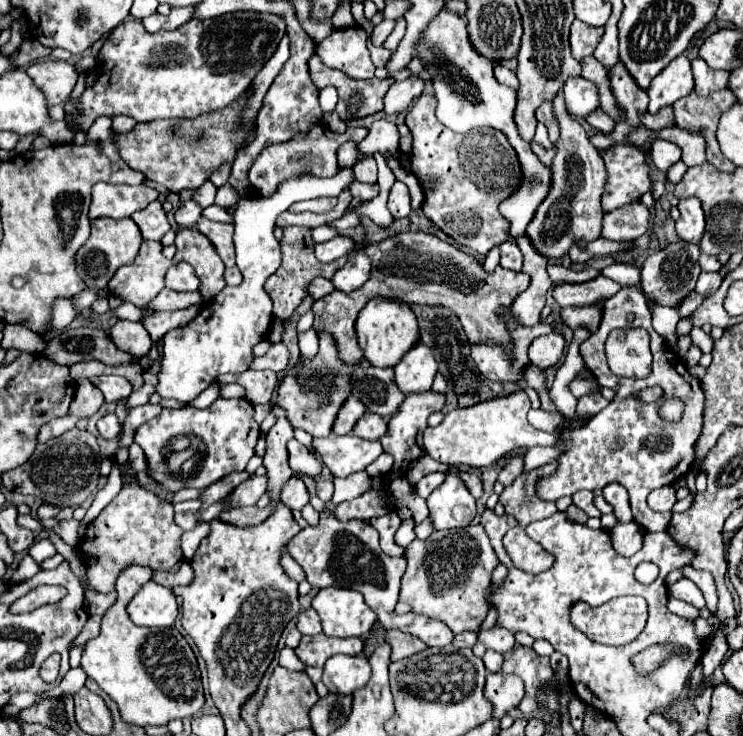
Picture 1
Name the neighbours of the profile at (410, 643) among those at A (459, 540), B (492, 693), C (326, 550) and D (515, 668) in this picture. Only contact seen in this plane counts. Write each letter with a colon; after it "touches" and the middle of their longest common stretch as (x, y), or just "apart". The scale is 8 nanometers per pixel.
A: apart
B: apart
C: touches (409, 633)
D: apart

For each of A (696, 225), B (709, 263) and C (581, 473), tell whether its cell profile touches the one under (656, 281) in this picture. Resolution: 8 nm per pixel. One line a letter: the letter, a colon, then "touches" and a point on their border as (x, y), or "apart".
A: touches (689, 242)
B: touches (698, 262)
C: touches (644, 293)

